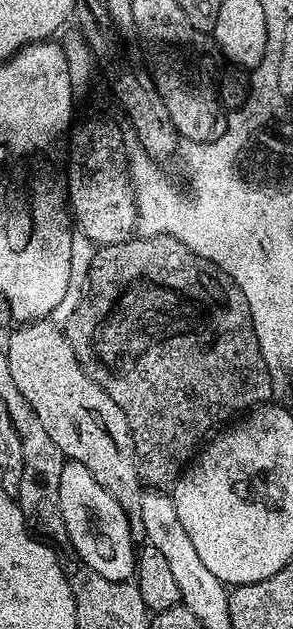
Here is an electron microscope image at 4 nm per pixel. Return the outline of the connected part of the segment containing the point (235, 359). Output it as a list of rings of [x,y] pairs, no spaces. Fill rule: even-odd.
[[[138,235],[121,244],[106,244],[98,247],[93,254],[89,279],[83,295],[85,297],[78,302],[77,309],[69,316],[69,321],[63,324],[65,337],[71,342],[71,350],[75,350],[75,358],[79,362],[79,366],[83,366],[86,374],[113,399],[115,406],[119,406],[119,410],[123,410],[123,414],[131,426],[131,434],[137,451],[137,465],[141,467],[141,479],[150,489],[172,489],[173,485],[177,483],[177,479],[181,477],[181,473],[194,459],[195,453],[202,447],[203,441],[214,431],[212,428],[216,424],[222,423],[221,425],[224,425],[234,419],[232,416],[236,412],[248,413],[274,399],[273,380],[275,380],[275,376],[265,365],[263,354],[259,350],[251,310],[247,306],[247,298],[243,298],[243,290],[239,290],[237,283],[226,272],[222,272],[219,266],[215,266],[207,258],[195,254],[190,248],[183,246],[183,242],[170,236]]]

